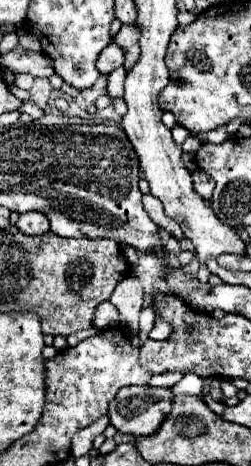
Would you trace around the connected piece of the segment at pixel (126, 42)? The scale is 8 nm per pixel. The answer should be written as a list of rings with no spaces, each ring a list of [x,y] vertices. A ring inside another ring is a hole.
[[[123,24],[113,38],[113,42],[119,44],[125,52],[125,70],[129,70],[131,64],[135,64],[135,60],[139,58],[139,34],[139,24]]]

